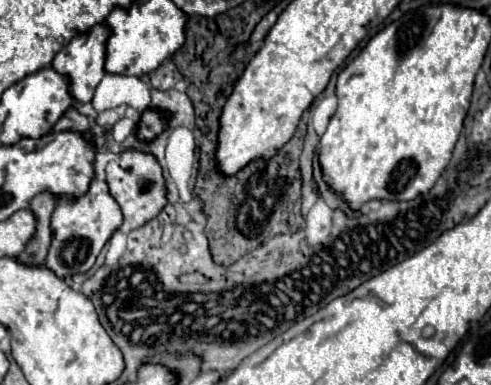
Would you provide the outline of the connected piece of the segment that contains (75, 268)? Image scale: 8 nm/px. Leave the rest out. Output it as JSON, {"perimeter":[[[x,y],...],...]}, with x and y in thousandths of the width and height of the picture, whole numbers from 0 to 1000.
{"perimeter":[[[191,465],[183,475],[183,491],[151,522],[122,517],[114,548],[106,553],[106,579],[102,579],[106,636],[94,668],[94,694],[110,704],[122,725],[130,725],[134,714],[175,709],[191,688],[204,647],[244,590],[244,579],[248,579],[244,538],[220,501],[220,481],[208,465]]]}

